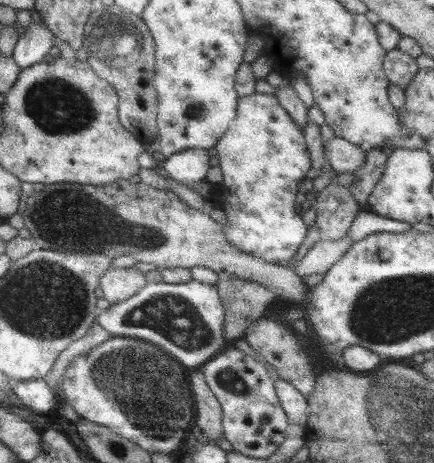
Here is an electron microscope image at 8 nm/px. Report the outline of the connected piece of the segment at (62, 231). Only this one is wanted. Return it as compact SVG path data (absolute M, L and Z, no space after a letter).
M128 179L102 186L80 183L45 184L42 190L28 197L22 217L24 227L30 231L40 249L74 253L98 252L105 253L109 258L130 255L136 261L151 263L157 269L189 269L189 267L202 266L215 271L221 277L234 275L255 281L292 303L302 304L307 301L309 287L303 278L287 267L266 263L263 259L234 247L234 244L230 244L227 240L220 224L202 211L186 205L170 189L157 188L157 184L154 188L154 185L141 181L136 184L130 183Z

